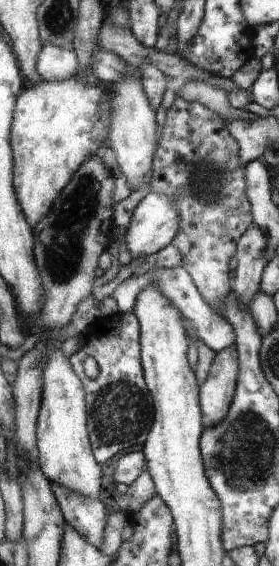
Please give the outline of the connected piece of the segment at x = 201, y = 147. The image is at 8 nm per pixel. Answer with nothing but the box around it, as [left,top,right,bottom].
[149,98,252,315]

